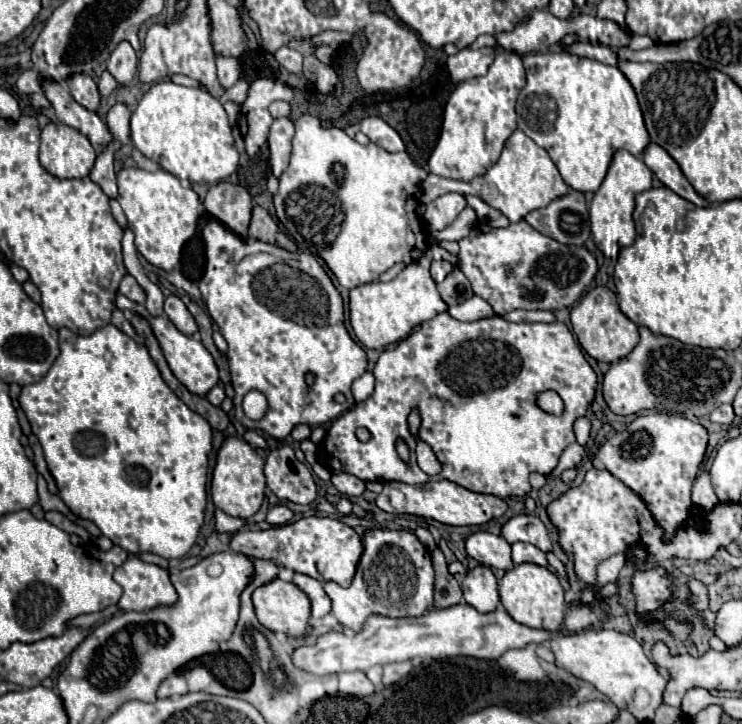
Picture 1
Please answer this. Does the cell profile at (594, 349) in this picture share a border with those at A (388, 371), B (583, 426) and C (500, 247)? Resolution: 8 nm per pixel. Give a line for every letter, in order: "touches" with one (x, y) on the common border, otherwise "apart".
A: touches (577, 341)
B: apart
C: touches (581, 295)

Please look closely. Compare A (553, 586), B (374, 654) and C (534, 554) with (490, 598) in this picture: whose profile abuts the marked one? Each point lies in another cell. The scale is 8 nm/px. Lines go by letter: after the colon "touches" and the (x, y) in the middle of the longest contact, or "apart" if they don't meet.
A: touches (498, 593)
B: touches (478, 610)
C: apart

